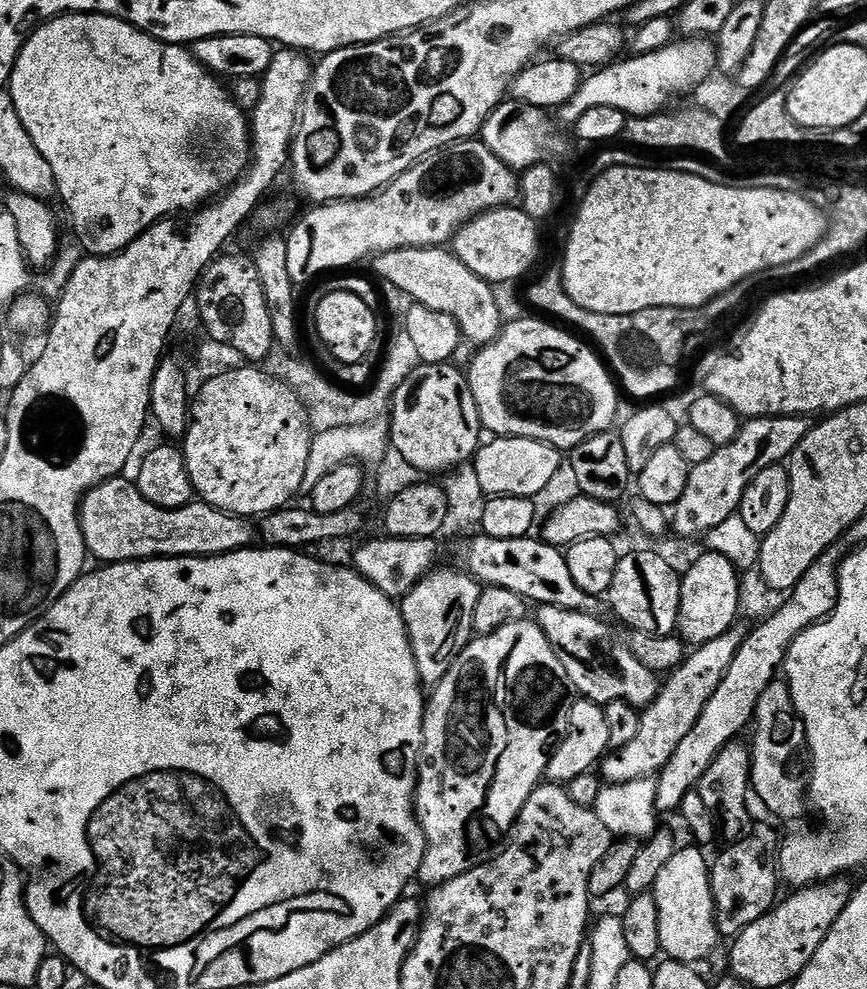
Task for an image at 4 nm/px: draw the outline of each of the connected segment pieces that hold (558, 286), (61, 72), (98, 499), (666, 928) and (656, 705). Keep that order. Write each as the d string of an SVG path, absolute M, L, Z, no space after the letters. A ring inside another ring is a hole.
M559 267L542 273L541 276L529 286L528 300L540 311L537 313L547 314L549 317L557 316L557 318L552 318L555 318L557 321L565 320L565 322L560 321L565 325L573 324L573 326L568 325L573 329L581 328L581 330L585 332L585 334L583 333L585 337L593 336L597 344L595 344L595 347L606 357L607 363L610 365L619 387L623 389L623 391L625 388L630 395L637 396L640 402L651 401L648 400L651 396L660 396L663 392L670 391L671 388L679 382L680 376L676 373L677 369L673 367L673 365L660 362L657 363L657 368L652 368L647 372L646 369L639 368L636 364L631 364L631 362L628 361L627 354L624 353L623 346L620 345L619 334L612 332L612 327L618 324L617 317L603 316L602 314L594 314L590 310L582 310L582 306L578 306L578 302L574 302L574 298L570 298L570 294L566 294L566 290L564 289L564 273ZM544 312L549 312L549 314Z
M70 12L67 16L55 16L53 20L45 20L25 39L12 71L10 91L22 125L26 126L42 156L50 162L59 199L64 199L64 204L76 223L76 232L84 243L85 253L114 256L117 252L129 248L153 224L189 210L199 209L232 188L244 176L252 159L250 116L236 104L231 91L224 84L225 81L221 77L199 64L187 47L156 40L133 24L128 24L117 16L104 16L100 12Z
M117 478L114 480L103 480L101 484L97 484L95 488L85 494L80 505L80 528L84 532L84 546L89 553L92 552L100 559L100 562L123 562L126 560L151 560L157 556L223 556L225 552L238 552L241 548L253 547L255 536L258 536L258 528L256 528L251 519L235 516L229 512L222 511L221 508L211 508L203 502L193 502L182 506L181 508L163 508L154 502L150 502L141 492L136 489L135 483L131 479Z
M677 847L674 858L662 866L662 874L658 874L654 895L658 902L658 926L660 927L660 946L663 955L669 960L681 960L684 964L694 964L699 960L714 957L716 947L722 943L722 937L716 925L716 903L712 897L712 878L710 864L699 847Z
M740 622L733 624L730 630L726 630L726 634L718 634L718 638L689 651L684 657L683 664L661 683L652 703L641 711L638 734L634 742L609 751L599 765L599 775L607 783L621 784L652 778L664 769L666 762L670 762L674 750L678 750L678 745L682 743L682 738L690 734L694 722L698 722L702 710L706 710L710 694L714 694L722 678L726 678L726 670L730 670L730 662L734 662L738 646L742 646L742 642L747 638L749 629L743 628L742 624Z

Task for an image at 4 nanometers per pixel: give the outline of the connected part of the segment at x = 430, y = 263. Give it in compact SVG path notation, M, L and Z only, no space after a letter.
M447 247L390 248L381 251L372 262L373 270L390 287L405 292L412 304L452 315L460 327L461 337L477 346L494 342L506 323L506 316L500 313L500 304L496 301L497 289L474 274L474 270L470 270L470 266L466 266L466 262L459 260L455 251Z

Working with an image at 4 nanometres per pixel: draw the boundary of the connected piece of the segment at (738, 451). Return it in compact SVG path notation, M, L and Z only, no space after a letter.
M757 416L741 423L740 432L729 444L721 444L707 462L688 469L686 490L670 512L670 528L684 540L699 541L703 533L714 530L726 518L740 511L746 486L766 470L766 466L784 464L814 426L807 416Z

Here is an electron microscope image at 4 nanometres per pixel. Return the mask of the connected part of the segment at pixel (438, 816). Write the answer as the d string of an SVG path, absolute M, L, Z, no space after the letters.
M535 619L510 622L494 630L494 634L476 636L458 654L446 678L431 689L424 709L424 745L420 748L414 797L426 845L419 883L445 884L474 870L493 855L497 845L515 828L530 794L545 779L548 757L568 728L573 699L570 674L566 674L566 666L562 666Z

